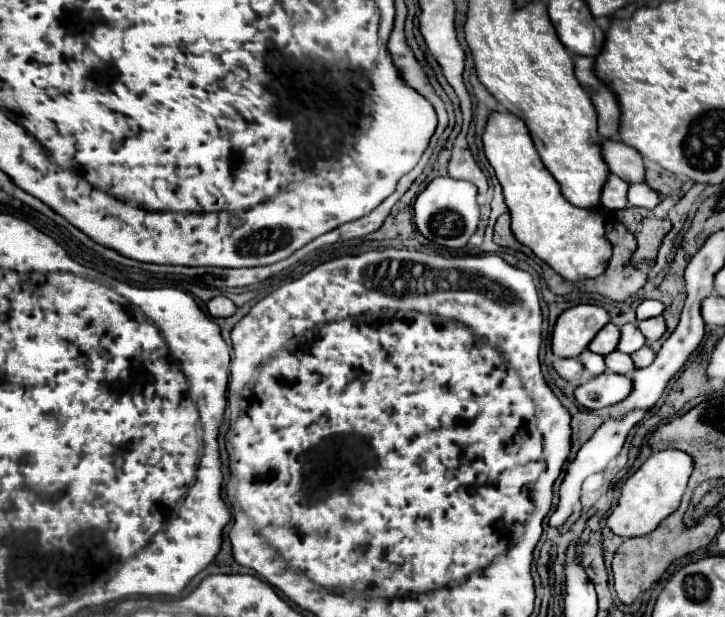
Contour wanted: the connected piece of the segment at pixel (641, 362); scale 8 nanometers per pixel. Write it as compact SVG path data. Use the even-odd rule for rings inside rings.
M641 347L641 349L635 351L631 357L633 357L635 365L637 365L639 369L643 369L643 367L647 367L647 365L653 363L653 359L655 359L655 351L653 351L651 347Z

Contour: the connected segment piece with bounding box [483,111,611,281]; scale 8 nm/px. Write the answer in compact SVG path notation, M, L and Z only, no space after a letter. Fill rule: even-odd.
M491 113L483 133L483 149L503 187L511 215L511 231L517 241L527 245L567 281L599 277L611 259L611 243L605 237L605 213L575 209L563 197L561 187L543 167L525 123L511 113Z

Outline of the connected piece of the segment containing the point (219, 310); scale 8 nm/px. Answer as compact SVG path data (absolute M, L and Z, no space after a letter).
M223 295L219 297L213 297L209 303L207 303L207 311L211 317L231 317L235 313L235 303Z

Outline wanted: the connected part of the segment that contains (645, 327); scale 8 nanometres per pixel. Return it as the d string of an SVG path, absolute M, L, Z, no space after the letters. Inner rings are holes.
M663 317L645 319L645 321L639 321L637 327L645 335L645 339L651 343L651 341L657 341L657 339L663 337L663 333L665 333L665 319Z

